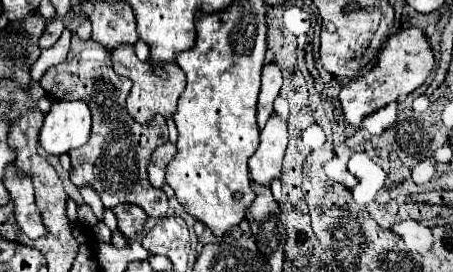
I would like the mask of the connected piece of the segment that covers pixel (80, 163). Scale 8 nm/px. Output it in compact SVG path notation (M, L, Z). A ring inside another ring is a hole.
M74 34L68 58L62 64L48 68L40 78L40 86L52 100L84 100L92 110L92 138L84 146L68 152L72 160L70 180L76 186L94 186L106 208L114 208L118 204L136 204L148 216L164 218L168 212L168 198L162 190L150 184L146 164L154 148L168 140L166 120L160 114L156 114L148 124L130 120L132 116L126 112L124 102L130 94L132 82L114 74L110 68L110 52L98 42L80 40Z

